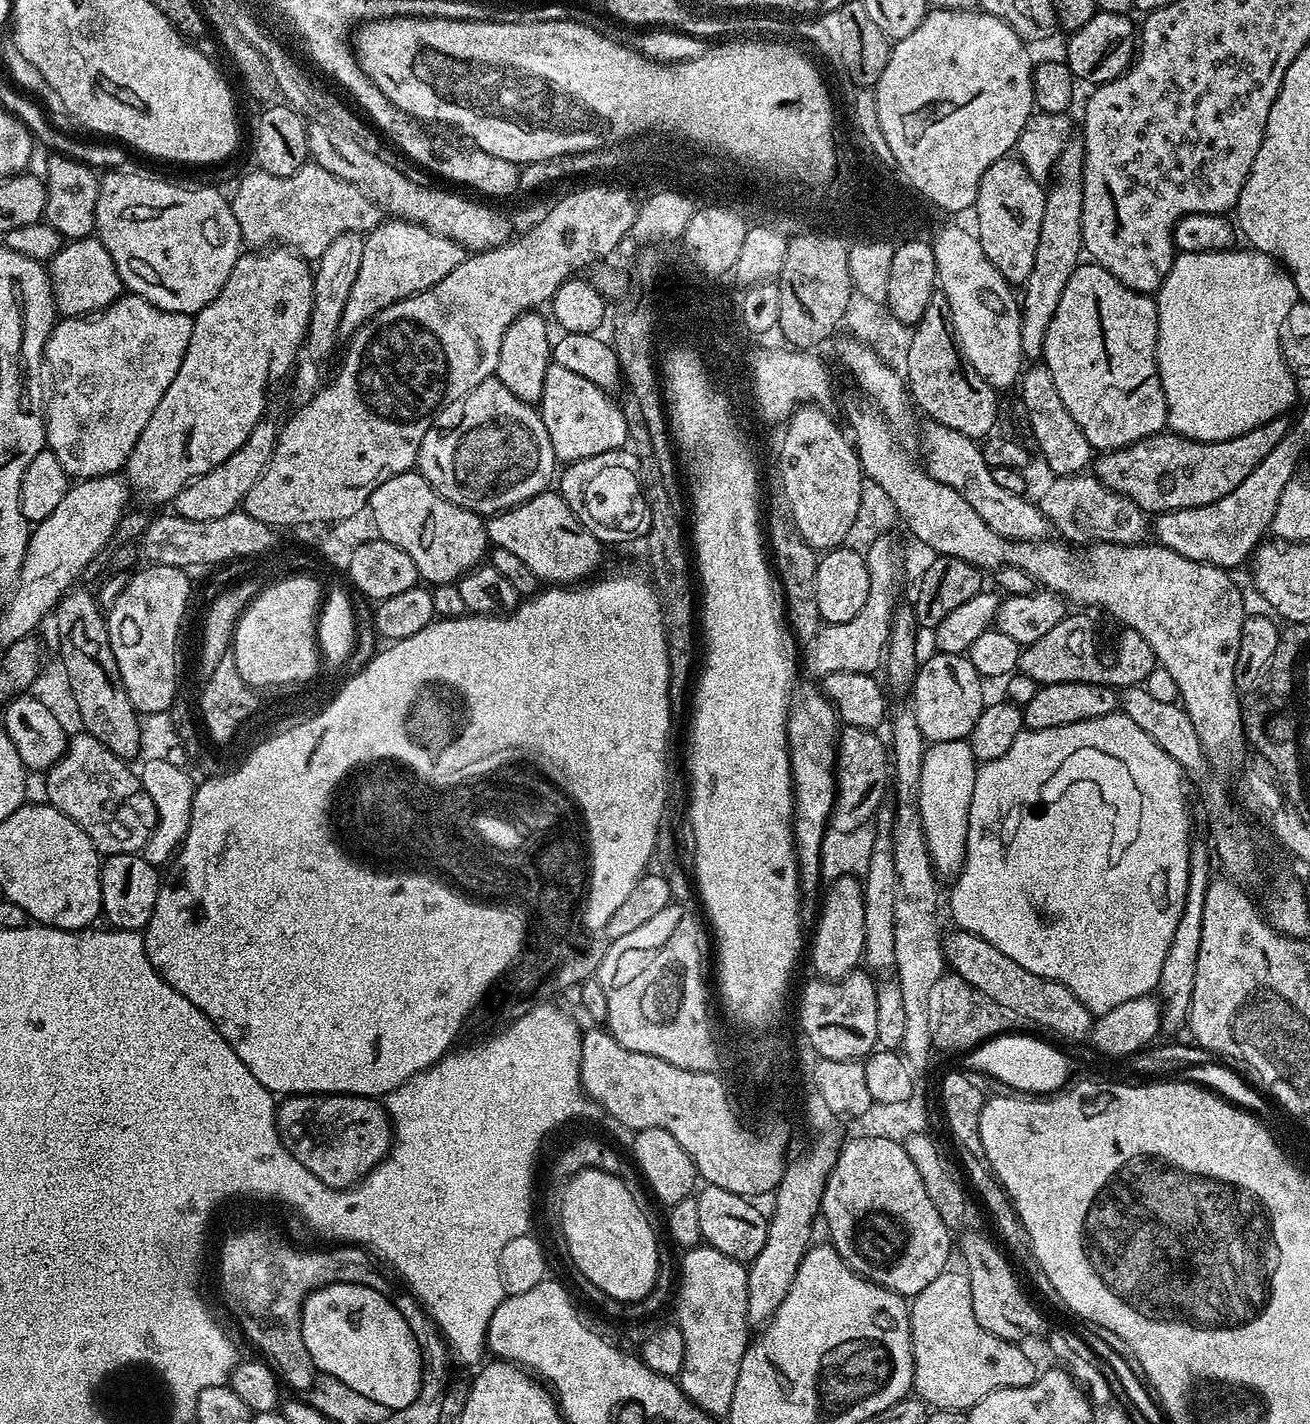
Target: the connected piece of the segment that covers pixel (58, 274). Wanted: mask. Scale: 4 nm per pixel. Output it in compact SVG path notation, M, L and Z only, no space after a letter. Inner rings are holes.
M95 235L67 241L53 254L50 275L56 310L64 318L91 316L93 312L101 312L103 308L109 308L125 291L118 274L118 266L114 266L114 258L110 258L110 250L106 250L106 246L102 246Z

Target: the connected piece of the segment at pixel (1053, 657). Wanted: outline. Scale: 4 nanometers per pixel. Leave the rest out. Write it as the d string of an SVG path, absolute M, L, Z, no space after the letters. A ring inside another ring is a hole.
M1065 614L1058 626L1042 634L1038 642L1030 642L1020 649L1020 667L1026 678L1034 678L1036 685L1058 682L1090 682L1107 688L1123 690L1143 685L1144 679L1156 669L1156 655L1150 650L1150 642L1142 634L1131 630L1121 631L1116 645L1100 652L1100 640L1096 628L1088 616Z

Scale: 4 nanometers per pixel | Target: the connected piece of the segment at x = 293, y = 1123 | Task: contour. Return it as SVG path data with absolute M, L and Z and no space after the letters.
M289 1096L279 1101L276 1110L276 1129L280 1132L280 1141L284 1143L286 1150L290 1150L290 1154L294 1154L294 1158L298 1158L298 1162L302 1162L302 1166L306 1166L306 1170L310 1170L310 1174L314 1174L314 1178L318 1178L331 1188L345 1189L357 1184L371 1168L384 1161L394 1143L394 1129L387 1107L379 1099L371 1096Z

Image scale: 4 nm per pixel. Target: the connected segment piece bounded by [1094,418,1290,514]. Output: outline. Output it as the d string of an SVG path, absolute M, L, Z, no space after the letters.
M1277 418L1258 426L1253 432L1214 442L1187 440L1185 436L1165 430L1126 448L1103 453L1095 461L1094 475L1107 488L1122 494L1149 514L1210 506L1210 502L1226 498L1230 490L1238 490L1238 486L1262 466L1266 454L1286 438L1290 427L1286 421Z

